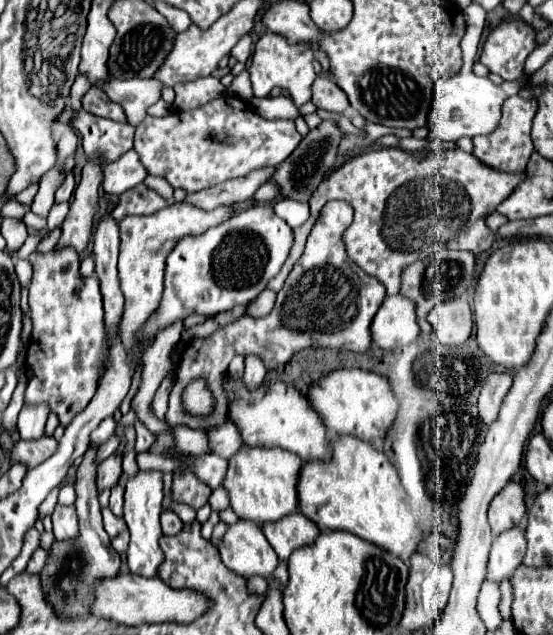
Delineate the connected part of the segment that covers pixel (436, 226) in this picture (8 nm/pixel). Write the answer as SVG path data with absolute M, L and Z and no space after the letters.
M378 147L364 151L320 183L310 201L310 219L294 229L290 255L268 287L274 291L282 289L326 201L344 199L354 207L354 221L344 233L350 261L376 277L386 287L388 295L396 295L400 291L400 273L404 265L420 257L430 257L436 245L466 249L474 255L488 251L494 243L494 231L486 227L484 219L520 181L524 181L524 177L526 173L496 173L496 169L484 169L472 153L460 149L434 151L428 161L412 161L412 153L400 148Z

